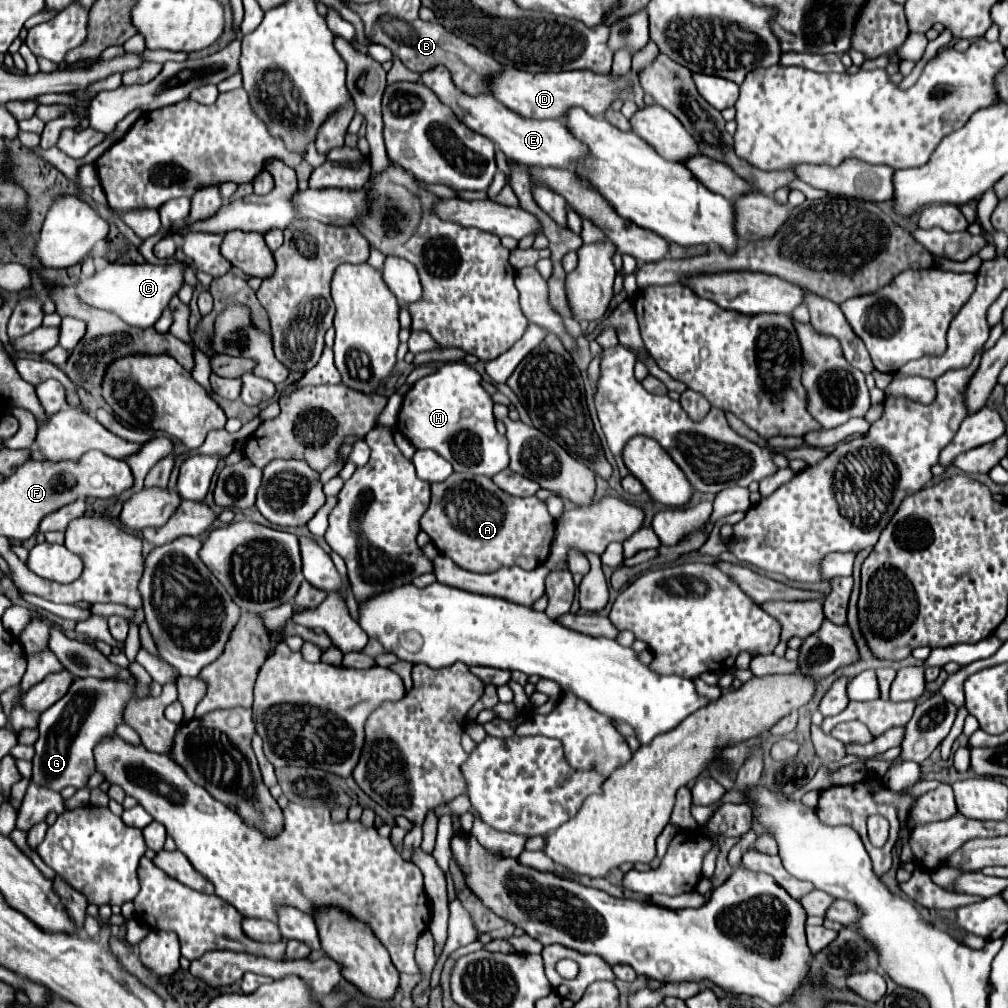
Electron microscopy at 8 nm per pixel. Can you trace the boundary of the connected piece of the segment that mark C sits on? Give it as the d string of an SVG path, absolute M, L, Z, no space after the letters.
M107 264L91 278L75 284L75 296L85 304L115 312L123 322L137 328L153 326L173 294L183 286L183 264Z

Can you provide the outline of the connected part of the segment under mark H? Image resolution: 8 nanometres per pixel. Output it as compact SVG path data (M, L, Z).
M445 362L435 374L417 380L411 386L411 390L405 394L405 400L397 418L397 430L403 436L407 436L415 448L429 448L429 450L435 450L439 456L447 458L455 472L481 474L491 478L509 466L507 438L501 436L495 428L493 398L481 386L479 372L467 366L465 362Z

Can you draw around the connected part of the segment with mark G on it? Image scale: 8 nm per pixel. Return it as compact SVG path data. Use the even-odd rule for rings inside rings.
M73 678L67 694L39 718L39 740L33 746L33 780L55 792L65 786L85 788L89 776L97 770L93 748L101 740L117 736L117 726L125 724L123 712L133 696L135 688L119 678Z

